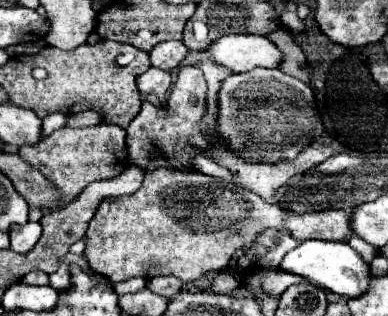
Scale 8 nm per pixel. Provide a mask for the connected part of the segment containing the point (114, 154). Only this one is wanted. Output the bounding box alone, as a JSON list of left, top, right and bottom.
[18,123,130,201]

